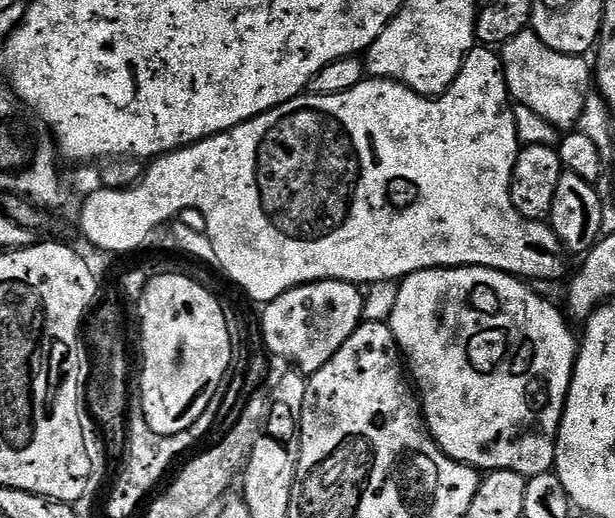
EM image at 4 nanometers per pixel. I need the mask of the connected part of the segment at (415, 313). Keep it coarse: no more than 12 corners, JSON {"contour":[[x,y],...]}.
{"contour":[[489,267],[399,280],[390,326],[454,461],[556,466],[577,336]]}

